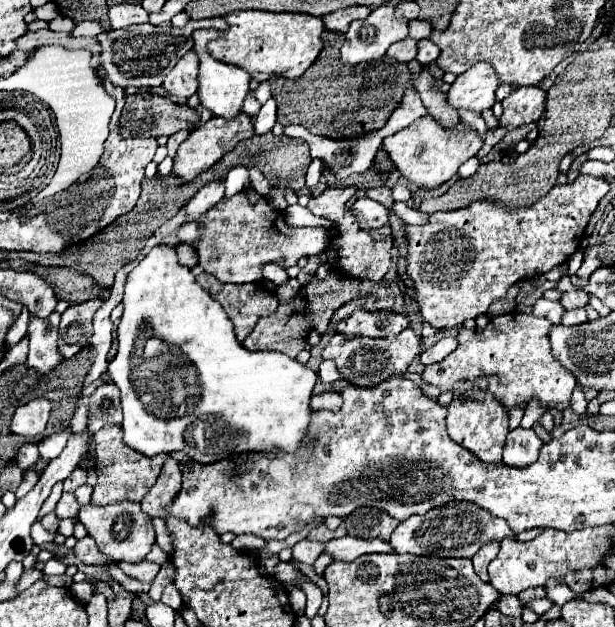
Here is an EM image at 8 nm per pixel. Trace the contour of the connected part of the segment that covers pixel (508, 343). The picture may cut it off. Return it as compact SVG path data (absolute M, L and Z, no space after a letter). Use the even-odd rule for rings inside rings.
M517 311L493 317L483 331L459 327L459 347L443 361L427 365L421 379L441 391L453 391L453 397L463 401L483 401L489 393L505 411L525 407L531 399L541 401L549 409L565 411L575 387L575 377L553 359L547 337L549 327L551 321Z

